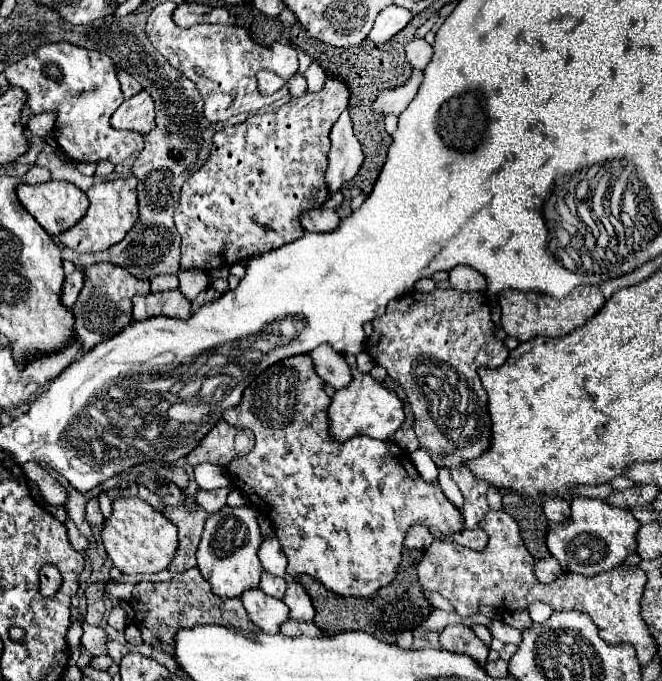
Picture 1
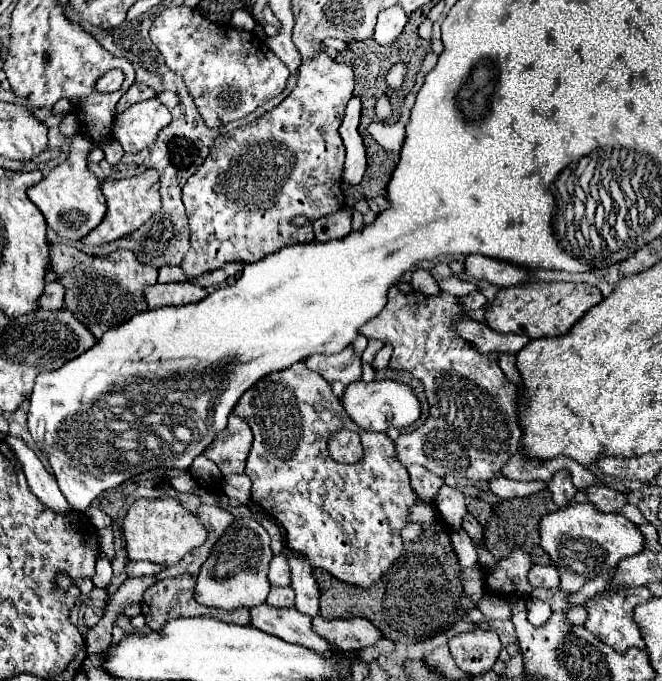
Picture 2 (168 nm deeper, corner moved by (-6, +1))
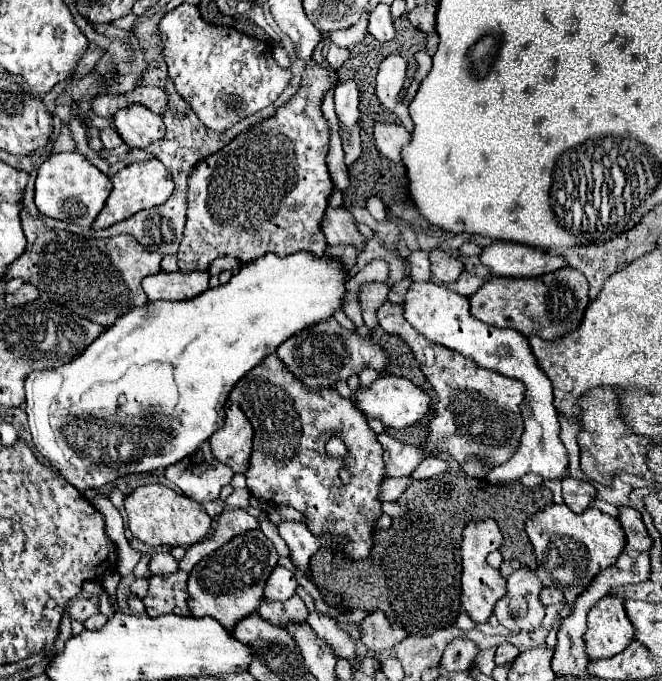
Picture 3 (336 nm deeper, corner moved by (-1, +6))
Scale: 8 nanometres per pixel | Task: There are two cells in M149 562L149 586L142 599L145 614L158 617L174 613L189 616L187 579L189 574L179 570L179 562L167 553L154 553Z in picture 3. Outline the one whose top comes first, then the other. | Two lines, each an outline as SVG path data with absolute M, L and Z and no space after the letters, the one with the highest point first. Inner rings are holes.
M154 553L149 562L151 575L167 575L179 571L179 562L167 553Z
M182 570L167 575L151 575L147 594L142 599L145 614L152 618L168 613L189 616L188 576L189 574Z

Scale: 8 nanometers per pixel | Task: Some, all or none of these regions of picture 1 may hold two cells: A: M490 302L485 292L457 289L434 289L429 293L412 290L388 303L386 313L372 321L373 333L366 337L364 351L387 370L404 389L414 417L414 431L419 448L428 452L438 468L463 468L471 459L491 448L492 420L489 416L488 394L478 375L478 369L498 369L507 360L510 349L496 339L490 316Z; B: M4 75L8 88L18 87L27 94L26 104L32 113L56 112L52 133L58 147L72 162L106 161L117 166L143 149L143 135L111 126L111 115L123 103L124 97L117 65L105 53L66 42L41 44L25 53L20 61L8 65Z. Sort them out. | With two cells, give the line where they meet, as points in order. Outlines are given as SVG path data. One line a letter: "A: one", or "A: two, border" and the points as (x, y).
A: one
B: one

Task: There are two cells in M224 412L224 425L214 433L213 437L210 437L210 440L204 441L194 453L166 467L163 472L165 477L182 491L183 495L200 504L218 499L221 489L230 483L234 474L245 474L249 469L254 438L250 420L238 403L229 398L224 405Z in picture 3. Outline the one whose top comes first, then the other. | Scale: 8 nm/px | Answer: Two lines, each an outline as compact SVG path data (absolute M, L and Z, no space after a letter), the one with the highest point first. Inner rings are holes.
M229 398L224 412L224 425L210 437L212 451L233 473L245 474L253 451L253 427L238 403Z
M210 440L204 441L182 461L166 467L163 473L183 495L200 504L218 499L221 489L235 474L214 455Z

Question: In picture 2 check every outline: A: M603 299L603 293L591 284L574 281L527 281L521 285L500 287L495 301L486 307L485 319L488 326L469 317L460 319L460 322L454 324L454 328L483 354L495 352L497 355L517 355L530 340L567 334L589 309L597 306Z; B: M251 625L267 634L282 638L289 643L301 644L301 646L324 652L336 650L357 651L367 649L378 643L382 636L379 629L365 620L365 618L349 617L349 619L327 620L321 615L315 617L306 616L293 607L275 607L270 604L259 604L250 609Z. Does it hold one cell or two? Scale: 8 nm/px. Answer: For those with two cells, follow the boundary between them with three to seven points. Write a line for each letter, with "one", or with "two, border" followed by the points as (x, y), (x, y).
A: two, border (487, 326), (501, 334), (518, 333), (526, 335), (530, 339)
B: two, border (312, 617), (311, 628), (337, 649)

